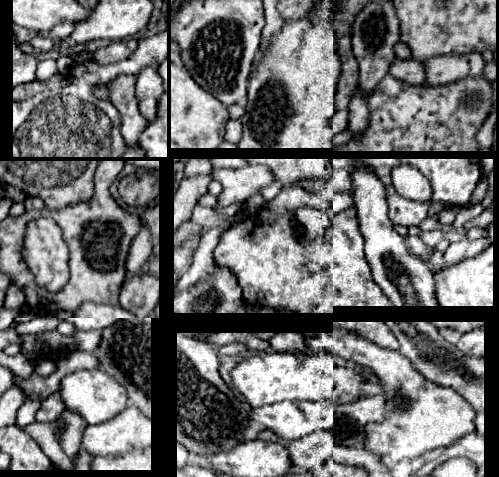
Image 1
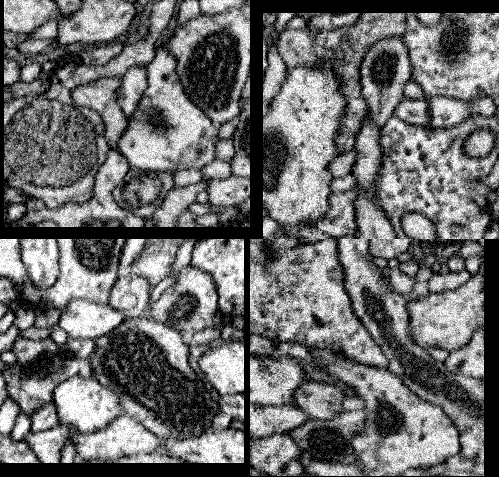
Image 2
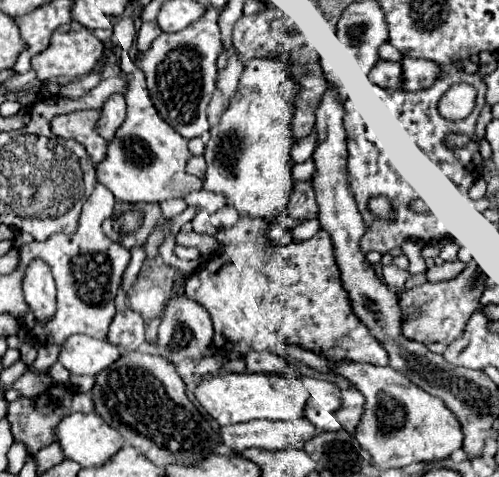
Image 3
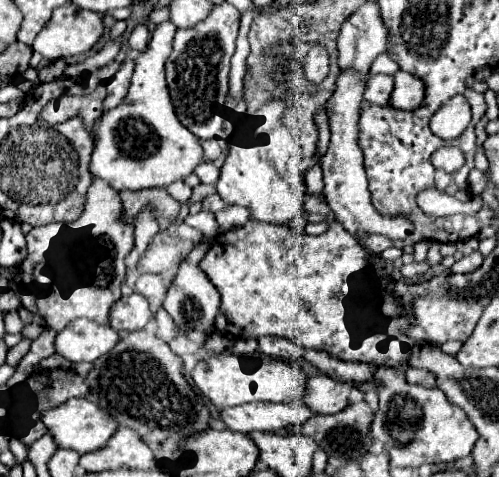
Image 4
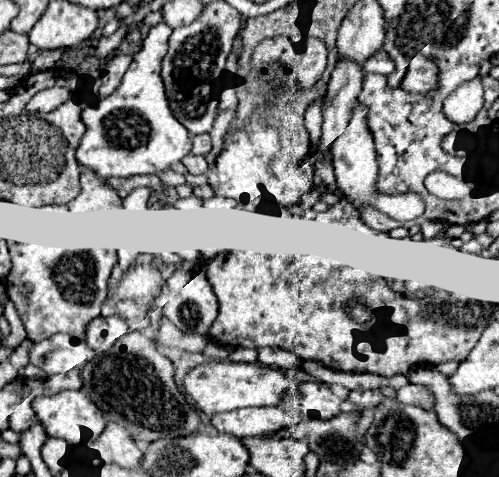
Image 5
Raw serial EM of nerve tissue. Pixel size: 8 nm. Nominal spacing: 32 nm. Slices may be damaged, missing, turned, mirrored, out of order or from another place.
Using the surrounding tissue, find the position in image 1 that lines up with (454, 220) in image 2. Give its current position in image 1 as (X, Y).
(445, 173)

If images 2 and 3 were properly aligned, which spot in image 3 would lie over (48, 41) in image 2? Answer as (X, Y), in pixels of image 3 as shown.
(25, 78)

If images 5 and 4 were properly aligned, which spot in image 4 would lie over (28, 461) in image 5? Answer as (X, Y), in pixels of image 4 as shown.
(35, 474)

